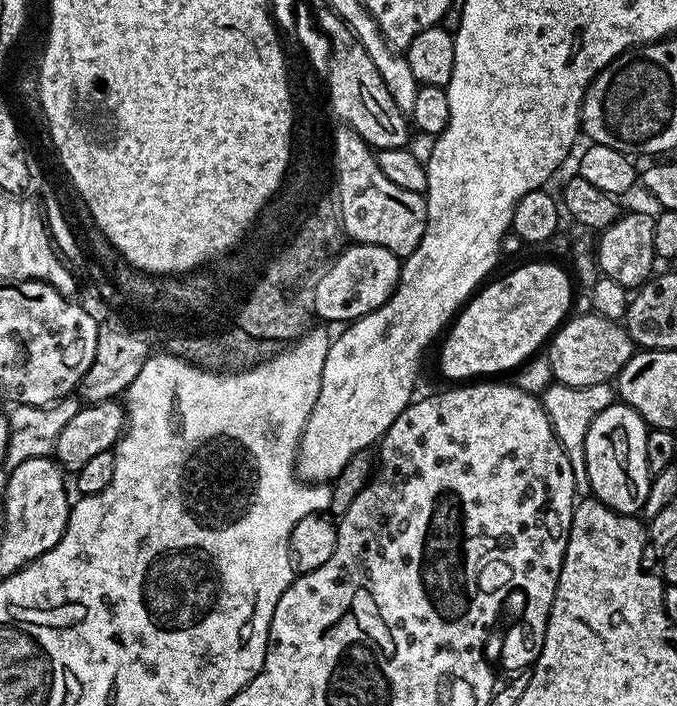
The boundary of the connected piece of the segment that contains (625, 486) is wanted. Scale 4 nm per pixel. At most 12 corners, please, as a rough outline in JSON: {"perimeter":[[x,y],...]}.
{"perimeter":[[613,402],[590,422],[591,495],[639,513],[650,483],[649,425]]}

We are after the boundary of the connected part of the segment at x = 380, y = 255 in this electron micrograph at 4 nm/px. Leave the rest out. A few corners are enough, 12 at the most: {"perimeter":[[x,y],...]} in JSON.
{"perimeter":[[349,243],[317,278],[311,311],[365,316],[390,299],[401,257]]}

